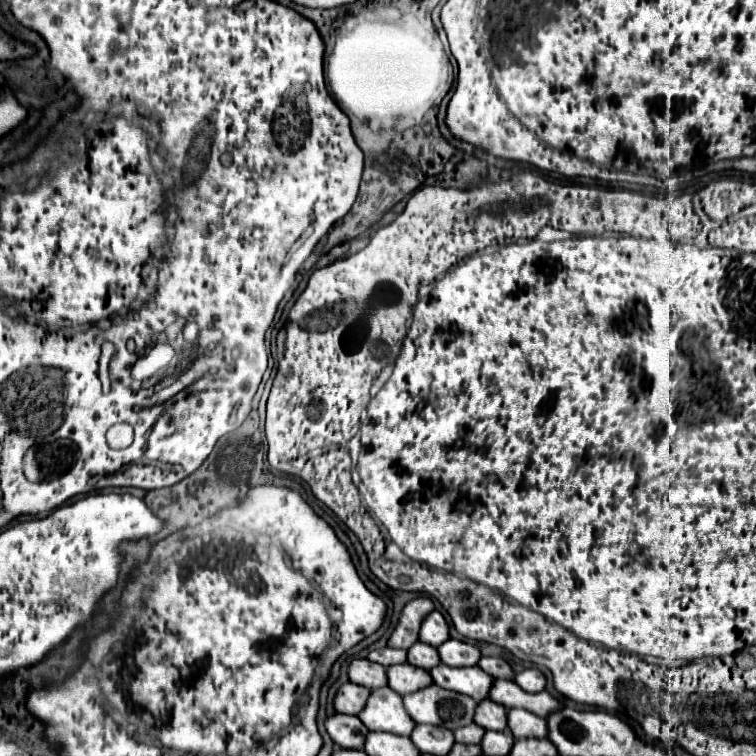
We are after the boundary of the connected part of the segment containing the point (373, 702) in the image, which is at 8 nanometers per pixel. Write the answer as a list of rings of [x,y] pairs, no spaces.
[[[389,686],[371,692],[359,720],[371,732],[391,732],[399,736],[411,736],[413,728],[417,726],[403,706],[403,696]]]

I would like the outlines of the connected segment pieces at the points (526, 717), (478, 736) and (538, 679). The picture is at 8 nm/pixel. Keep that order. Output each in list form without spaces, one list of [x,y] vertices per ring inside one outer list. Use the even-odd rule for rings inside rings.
[[[511,708],[509,710],[509,730],[519,738],[547,738],[547,720],[539,718],[527,710]]]
[[[471,724],[471,726],[463,726],[459,730],[453,732],[455,734],[455,740],[457,742],[463,742],[463,744],[479,744],[483,740],[483,734],[485,730],[477,724]]]
[[[527,668],[515,676],[515,682],[525,690],[525,692],[541,692],[547,684],[545,676],[537,668]]]

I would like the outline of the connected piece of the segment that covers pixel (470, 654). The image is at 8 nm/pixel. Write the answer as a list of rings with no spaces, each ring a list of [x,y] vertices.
[[[447,640],[439,648],[441,662],[447,666],[475,666],[481,658],[477,646],[461,642],[461,640]]]

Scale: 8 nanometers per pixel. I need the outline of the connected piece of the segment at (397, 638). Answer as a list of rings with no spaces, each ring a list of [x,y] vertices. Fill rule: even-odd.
[[[415,598],[415,600],[411,600],[411,602],[403,608],[401,618],[399,618],[399,624],[397,624],[397,628],[393,630],[387,646],[409,650],[409,648],[419,640],[421,622],[423,622],[425,616],[427,616],[429,612],[433,612],[433,610],[435,610],[435,606],[433,606],[431,598]]]

